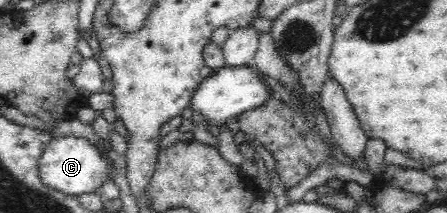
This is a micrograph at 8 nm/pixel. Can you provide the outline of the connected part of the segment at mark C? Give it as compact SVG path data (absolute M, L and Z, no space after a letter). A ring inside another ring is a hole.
M63 137L53 138L38 159L38 173L42 184L54 190L66 192L69 196L93 193L108 179L108 163L98 152L98 148L86 138Z

